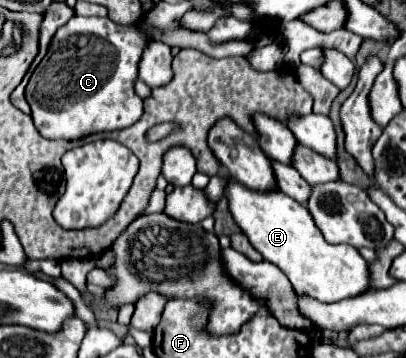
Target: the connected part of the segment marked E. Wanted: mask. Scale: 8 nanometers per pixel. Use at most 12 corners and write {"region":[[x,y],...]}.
{"region":[[231,178],[225,196],[253,248],[299,294],[371,290],[357,248],[325,242],[303,204]]}

